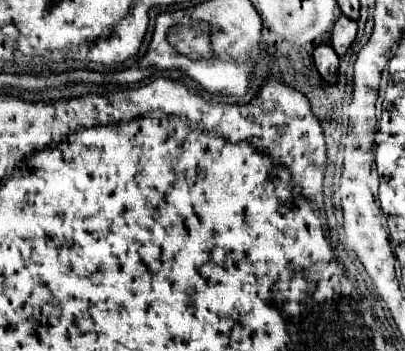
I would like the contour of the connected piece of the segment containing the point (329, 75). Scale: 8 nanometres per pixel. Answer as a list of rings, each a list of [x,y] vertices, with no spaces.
[[[329,42],[325,44],[319,44],[315,50],[313,50],[313,62],[319,70],[319,74],[323,76],[325,82],[333,84],[337,80],[337,68],[339,68],[339,56],[335,54],[335,50],[331,48]]]

